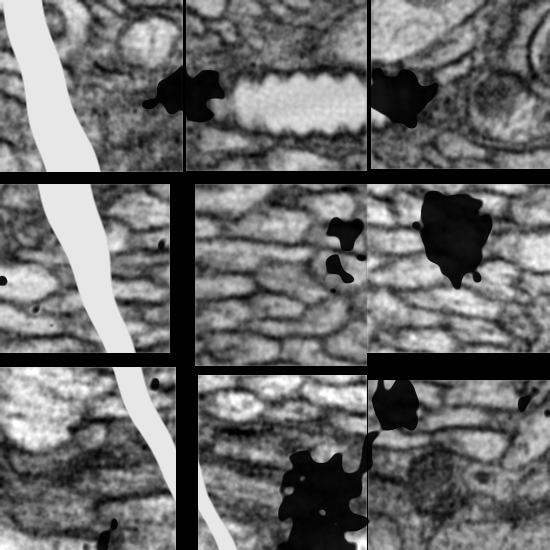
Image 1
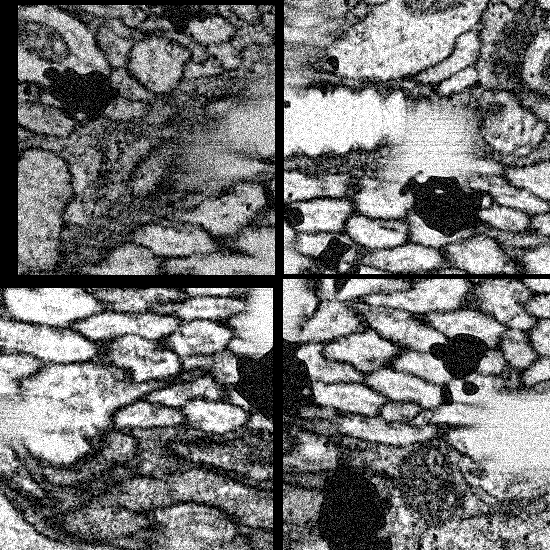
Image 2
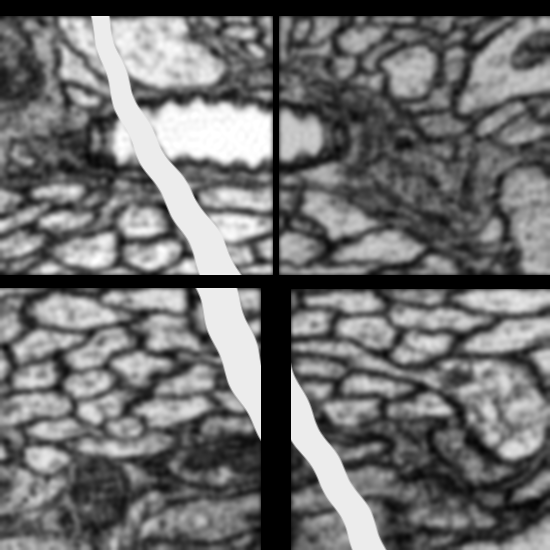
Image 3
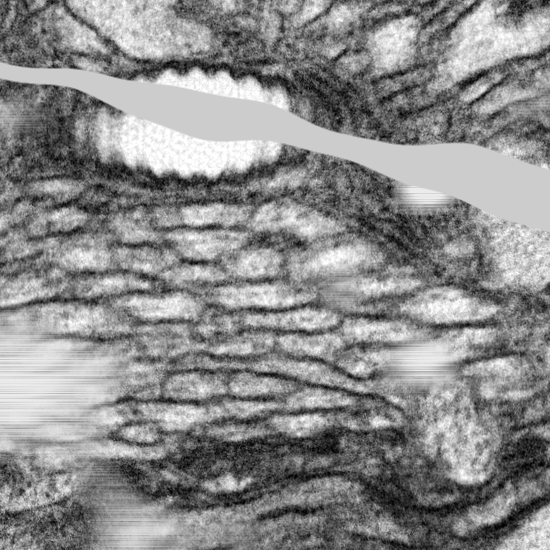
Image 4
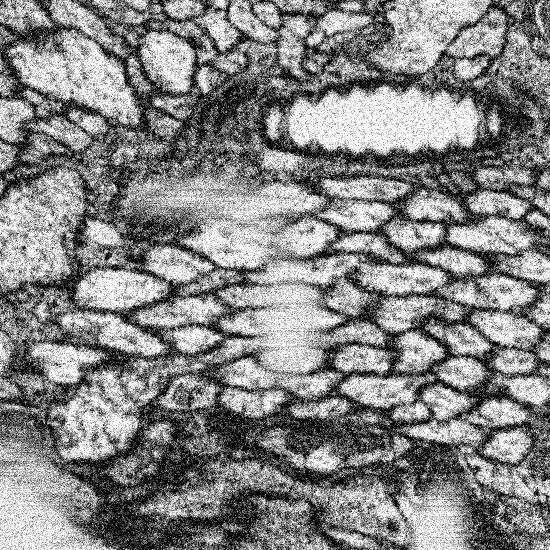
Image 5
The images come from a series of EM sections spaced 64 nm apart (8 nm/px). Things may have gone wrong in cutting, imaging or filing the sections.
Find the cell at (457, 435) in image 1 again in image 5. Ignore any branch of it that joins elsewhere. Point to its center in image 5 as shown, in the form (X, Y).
(511, 445)

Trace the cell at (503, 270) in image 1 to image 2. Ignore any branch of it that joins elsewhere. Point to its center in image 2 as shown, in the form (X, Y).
(503, 300)

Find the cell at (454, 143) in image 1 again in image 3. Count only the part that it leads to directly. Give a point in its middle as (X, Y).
(62, 194)

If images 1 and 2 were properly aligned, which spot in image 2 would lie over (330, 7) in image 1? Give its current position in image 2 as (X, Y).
(323, 22)

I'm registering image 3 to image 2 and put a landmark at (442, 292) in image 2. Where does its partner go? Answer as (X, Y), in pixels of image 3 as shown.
(83, 308)

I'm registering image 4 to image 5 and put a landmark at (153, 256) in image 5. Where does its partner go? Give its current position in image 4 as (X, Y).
(392, 273)

